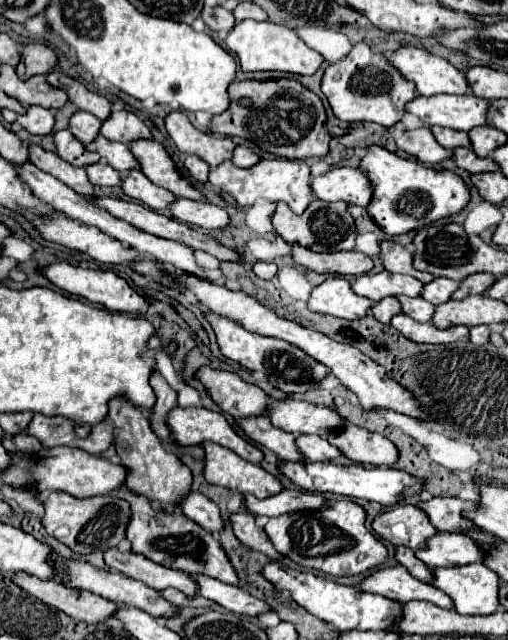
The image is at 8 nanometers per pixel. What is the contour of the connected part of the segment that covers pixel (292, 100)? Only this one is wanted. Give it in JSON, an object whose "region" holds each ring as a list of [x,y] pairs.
{"region":[[[243,80],[233,82],[229,86],[231,106],[213,118],[211,130],[215,136],[243,138],[257,144],[261,150],[271,152],[281,158],[305,160],[305,158],[321,158],[329,152],[331,134],[325,128],[325,108],[321,98],[301,86],[297,80]]]}

